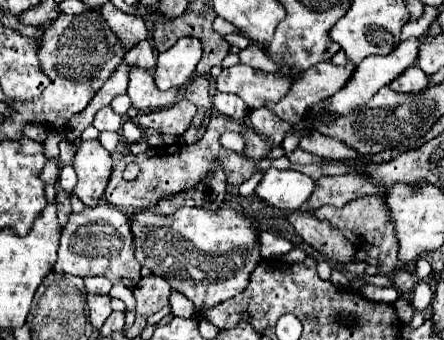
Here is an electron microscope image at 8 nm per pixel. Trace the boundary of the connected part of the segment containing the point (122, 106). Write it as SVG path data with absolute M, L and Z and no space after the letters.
M127 94L118 95L113 99L110 107L113 107L113 111L115 111L115 113L124 116L127 110L131 107L130 98Z

